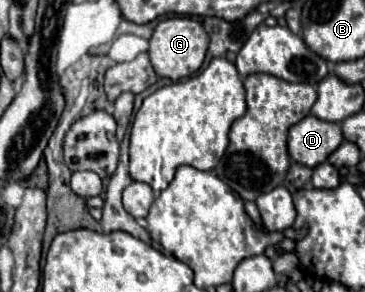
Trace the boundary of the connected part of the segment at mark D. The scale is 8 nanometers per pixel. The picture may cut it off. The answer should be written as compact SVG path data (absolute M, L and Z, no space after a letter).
M315 116L303 118L299 124L289 128L289 156L297 164L315 168L325 162L333 150L343 142L341 126L335 122L325 122Z

